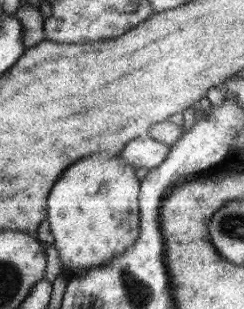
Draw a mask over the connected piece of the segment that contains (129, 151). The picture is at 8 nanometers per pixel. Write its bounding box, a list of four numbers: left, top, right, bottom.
[121,137,169,170]

